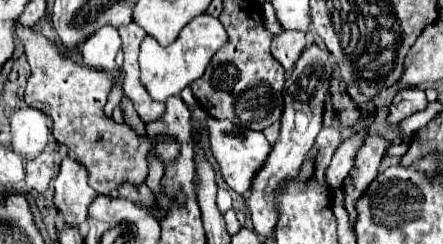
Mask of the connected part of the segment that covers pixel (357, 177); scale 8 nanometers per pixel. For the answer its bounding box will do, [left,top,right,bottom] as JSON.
[342,134,386,224]

